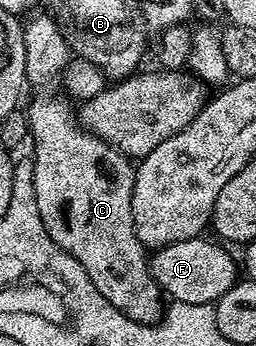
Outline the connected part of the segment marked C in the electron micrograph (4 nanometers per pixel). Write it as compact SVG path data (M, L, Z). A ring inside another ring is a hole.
M40 96L26 108L30 140L36 143L36 156L33 155L31 161L34 166L34 198L38 202L38 214L52 241L76 259L86 274L90 274L90 282L94 282L98 294L102 294L110 306L134 322L155 324L164 315L166 300L151 274L149 253L134 230L132 194L136 170L133 161L102 138L85 132L80 127L74 108L67 104L67 99L64 100Z

